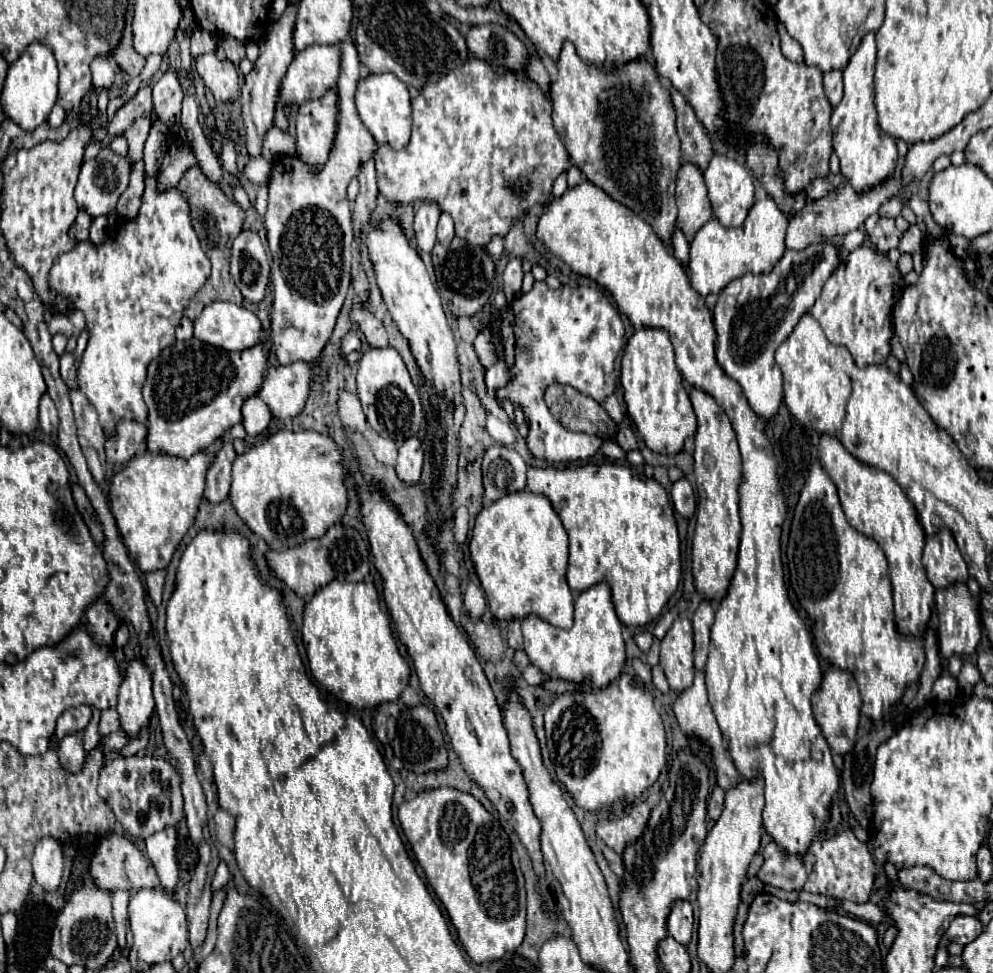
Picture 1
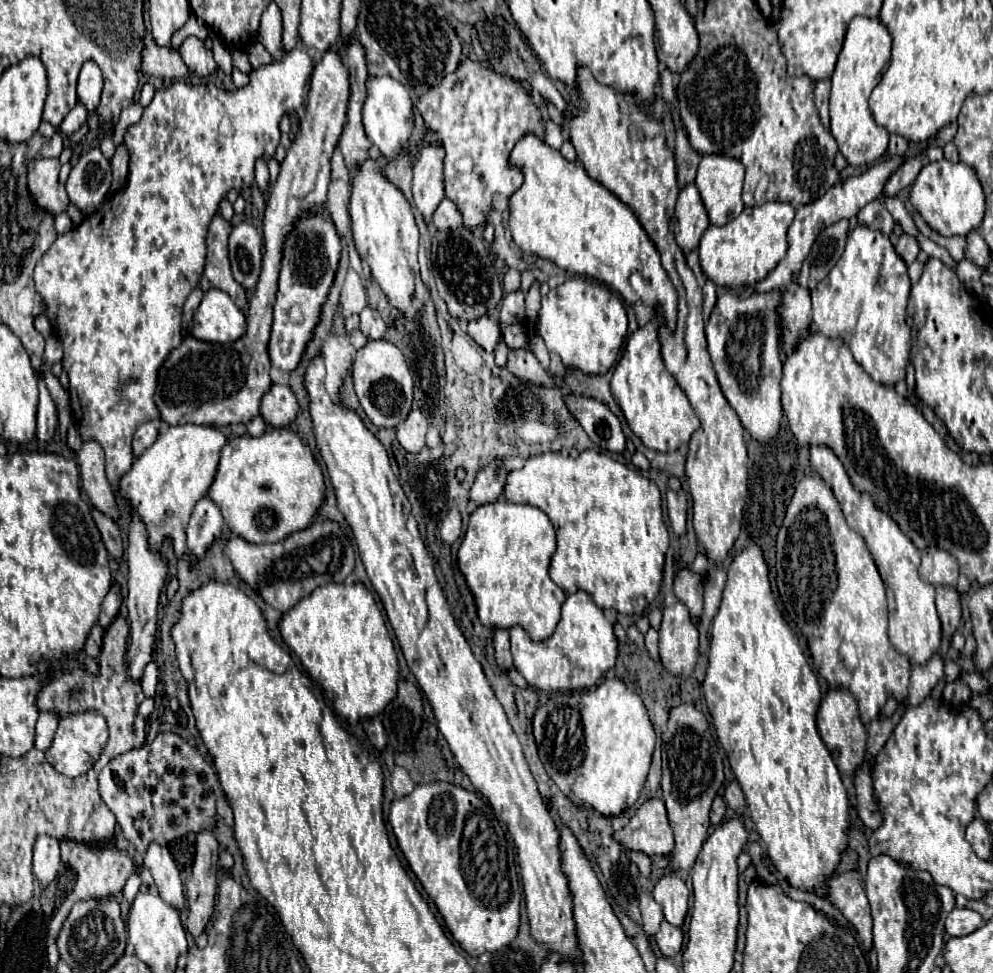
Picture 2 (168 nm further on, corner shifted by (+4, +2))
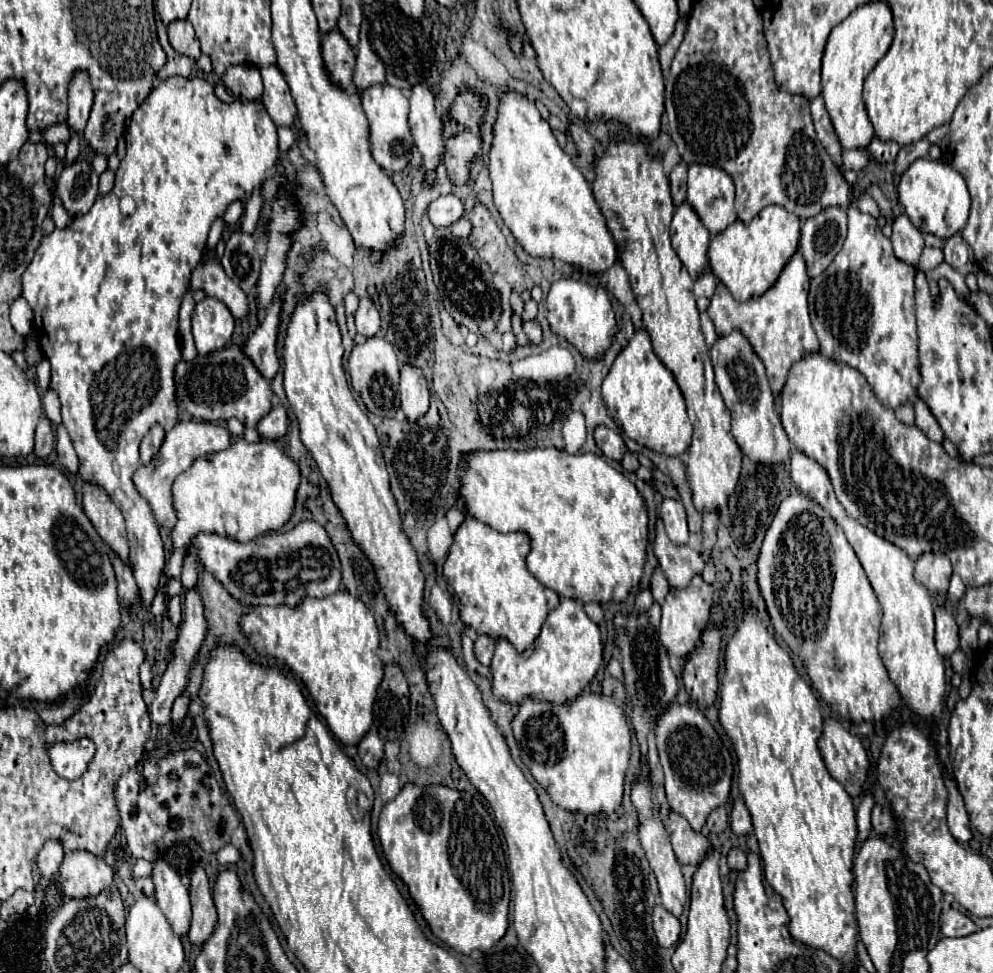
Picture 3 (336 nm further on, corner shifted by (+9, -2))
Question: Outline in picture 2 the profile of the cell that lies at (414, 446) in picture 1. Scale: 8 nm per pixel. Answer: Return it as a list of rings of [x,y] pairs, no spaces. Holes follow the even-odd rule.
[[[411,408],[409,416],[397,426],[397,438],[407,452],[419,452],[425,446],[427,424],[421,408]]]

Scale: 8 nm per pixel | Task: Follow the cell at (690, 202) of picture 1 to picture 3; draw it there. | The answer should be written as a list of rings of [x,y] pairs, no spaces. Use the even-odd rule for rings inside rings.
[[[688,202],[676,206],[670,223],[670,236],[672,248],[676,250],[682,264],[688,268],[692,278],[698,278],[708,262],[706,250],[710,232],[704,228],[698,214]]]

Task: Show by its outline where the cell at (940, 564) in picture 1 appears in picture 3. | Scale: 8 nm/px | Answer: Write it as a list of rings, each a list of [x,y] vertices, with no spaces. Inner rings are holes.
[[[924,552],[914,566],[914,578],[932,594],[946,594],[950,584],[952,566],[944,554]]]

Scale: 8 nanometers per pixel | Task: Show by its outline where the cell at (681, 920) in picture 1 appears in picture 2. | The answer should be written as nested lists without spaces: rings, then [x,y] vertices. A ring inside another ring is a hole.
[[[677,874],[661,876],[661,880],[655,884],[653,898],[663,908],[667,922],[671,922],[673,926],[683,924],[685,914],[689,910],[689,904],[687,904],[689,902],[689,890]]]

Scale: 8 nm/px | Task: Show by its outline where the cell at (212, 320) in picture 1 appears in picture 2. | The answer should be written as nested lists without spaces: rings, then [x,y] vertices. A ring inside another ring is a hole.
[[[205,292],[193,316],[193,336],[203,342],[229,344],[245,334],[245,314],[233,304],[227,292]]]

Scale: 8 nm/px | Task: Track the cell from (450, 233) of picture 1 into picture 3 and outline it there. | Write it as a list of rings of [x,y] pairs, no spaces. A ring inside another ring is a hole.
[[[446,194],[436,198],[428,208],[428,218],[436,228],[452,226],[456,220],[460,220],[464,214],[464,204],[458,196]]]

